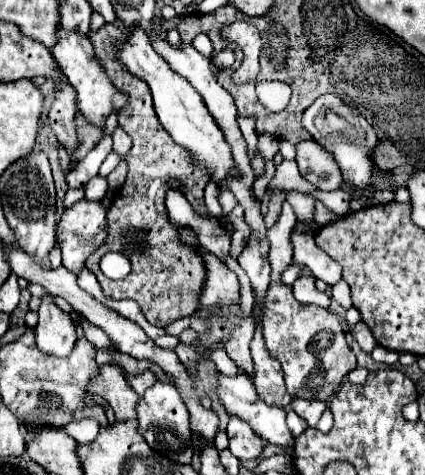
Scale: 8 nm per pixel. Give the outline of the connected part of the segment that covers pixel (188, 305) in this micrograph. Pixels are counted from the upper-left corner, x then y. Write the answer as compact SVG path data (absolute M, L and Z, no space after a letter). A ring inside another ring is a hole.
M107 23L101 31L91 33L91 43L95 47L95 57L105 67L107 75L111 75L111 83L115 83L115 87L119 87L119 91L127 91L127 99L129 101L127 101L127 107L123 107L123 111L119 111L119 125L133 139L133 147L131 147L131 151L125 157L128 167L127 179L117 189L117 193L113 197L113 203L111 203L111 207L107 211L107 225L109 225L107 243L103 247L99 247L87 259L87 269L97 275L97 279L101 283L101 289L103 289L105 295L109 295L113 299L133 299L133 301L137 301L139 307L141 307L141 311L143 311L143 315L145 315L145 319L151 325L167 327L169 323L173 323L173 321L177 321L181 317L187 317L193 311L197 311L197 307L199 307L199 291L203 289L203 279L207 279L207 273L205 273L203 257L201 257L199 249L183 243L179 239L179 225L173 225L169 221L167 207L165 207L165 195L171 189L169 183L173 179L177 179L179 183L183 183L181 185L181 191L187 197L187 201L193 205L193 209L199 215L203 215L203 217L211 217L211 215L207 215L207 207L203 203L205 171L203 171L203 167L195 167L195 163L191 163L191 155L181 153L181 147L171 139L171 135L167 135L167 131L163 131L163 125L161 123L155 123L155 111L153 111L153 101L151 101L149 87L141 79L129 75L127 69L115 57L115 45L119 43L117 37L121 39L121 27L113 25L113 23ZM109 251L123 253L131 261L131 273L125 279L113 281L113 279L107 279L101 273L99 261L101 261L103 253L109 253Z

